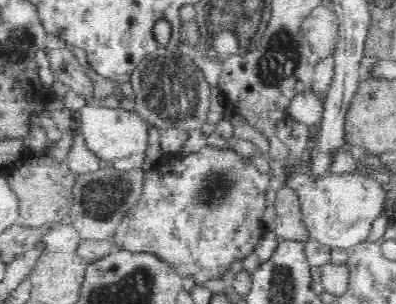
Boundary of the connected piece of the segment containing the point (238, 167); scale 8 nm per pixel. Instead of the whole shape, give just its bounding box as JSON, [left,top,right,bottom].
[115,145,270,284]

